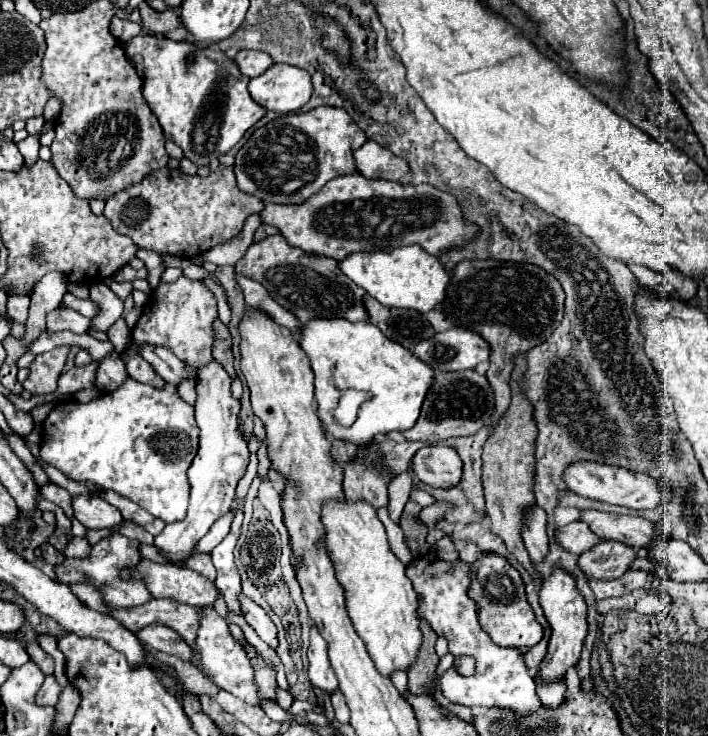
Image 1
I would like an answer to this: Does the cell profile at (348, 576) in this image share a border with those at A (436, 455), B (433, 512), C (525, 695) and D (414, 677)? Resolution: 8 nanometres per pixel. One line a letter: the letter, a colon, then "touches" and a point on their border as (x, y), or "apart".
A: apart
B: apart
C: touches (411, 581)
D: touches (421, 644)

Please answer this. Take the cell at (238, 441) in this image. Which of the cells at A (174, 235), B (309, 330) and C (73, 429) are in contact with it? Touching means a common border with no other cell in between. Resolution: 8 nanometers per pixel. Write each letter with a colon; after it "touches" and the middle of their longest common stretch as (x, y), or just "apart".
A: apart
B: apart
C: touches (189, 467)

